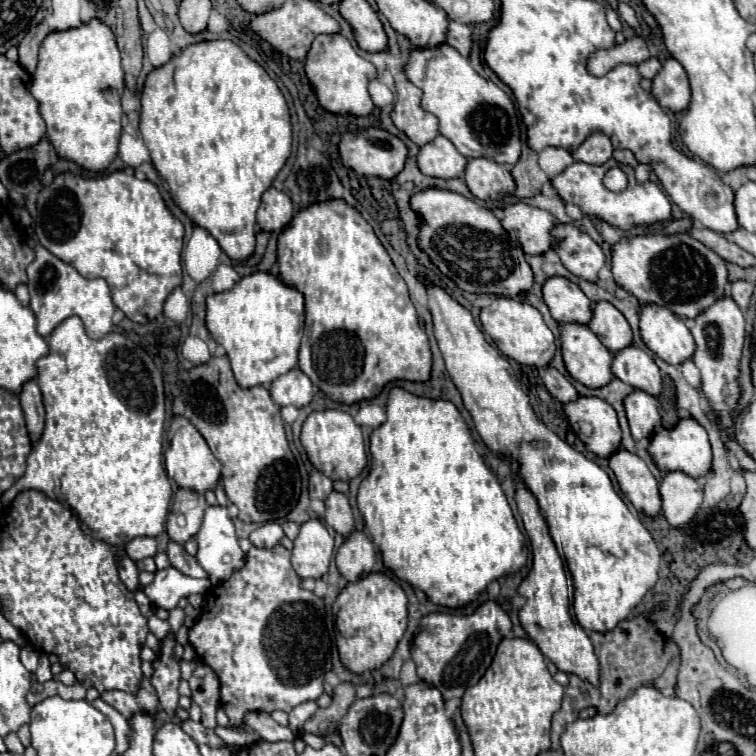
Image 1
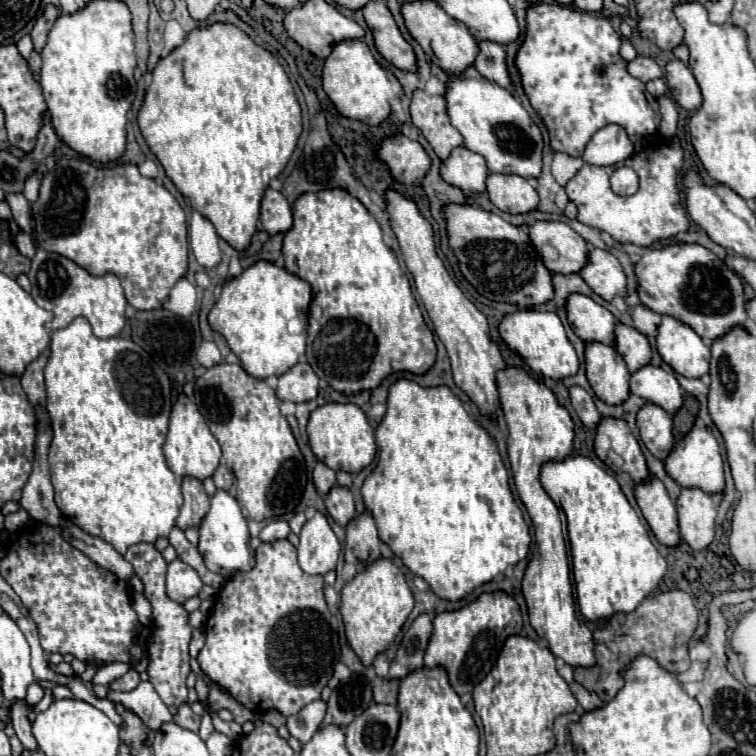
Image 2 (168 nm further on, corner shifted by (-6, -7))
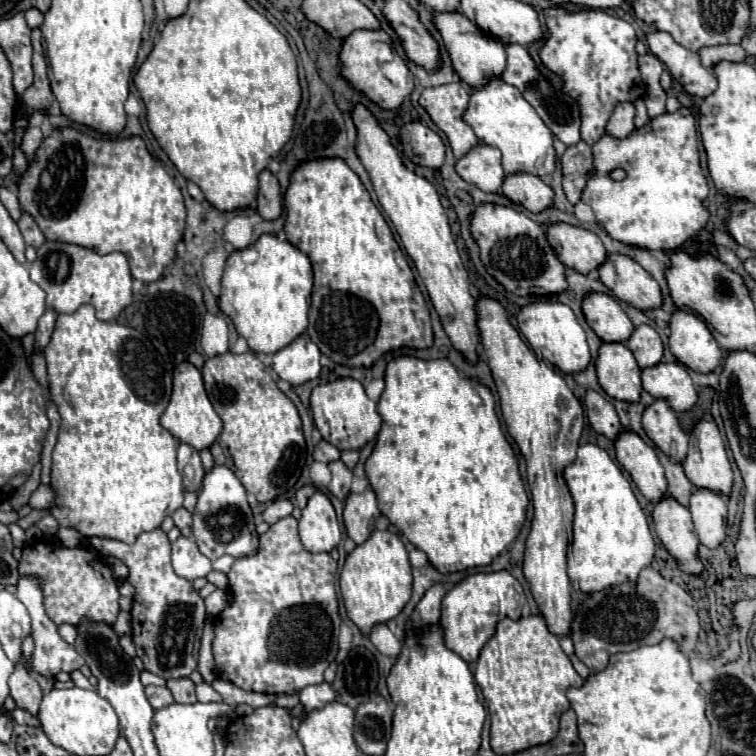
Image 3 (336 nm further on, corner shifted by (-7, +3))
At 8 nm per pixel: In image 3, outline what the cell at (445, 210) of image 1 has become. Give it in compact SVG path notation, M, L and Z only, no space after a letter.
M483 203L471 215L471 237L479 245L487 273L515 295L555 295L565 291L565 265L555 257L545 231L527 215L511 207Z

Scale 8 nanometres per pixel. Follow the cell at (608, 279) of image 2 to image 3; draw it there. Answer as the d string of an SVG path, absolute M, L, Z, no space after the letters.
M609 253L597 269L599 279L621 301L637 309L653 309L661 305L661 291L655 279L631 257Z

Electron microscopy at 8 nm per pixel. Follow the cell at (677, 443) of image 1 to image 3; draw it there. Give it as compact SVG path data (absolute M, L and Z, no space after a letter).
M699 421L691 431L691 443L687 457L681 463L687 479L695 487L729 495L733 471L717 425L713 421Z

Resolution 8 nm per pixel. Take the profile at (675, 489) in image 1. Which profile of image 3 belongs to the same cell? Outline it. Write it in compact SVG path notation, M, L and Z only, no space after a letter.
M695 489L689 501L689 511L699 541L705 547L715 549L725 539L727 497L709 489Z

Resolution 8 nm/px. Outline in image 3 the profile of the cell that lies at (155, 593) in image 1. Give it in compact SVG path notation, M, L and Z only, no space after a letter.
M179 537L173 543L171 561L173 561L175 573L187 581L205 577L211 571L211 561L197 549L197 543L193 537Z

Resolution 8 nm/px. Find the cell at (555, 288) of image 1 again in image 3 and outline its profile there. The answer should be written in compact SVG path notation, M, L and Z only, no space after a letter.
M587 293L581 303L587 325L601 341L625 343L633 333L633 323L609 293Z

